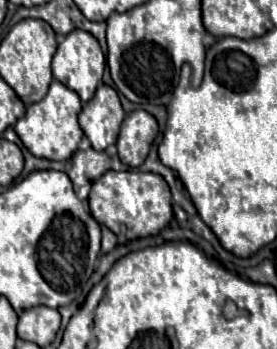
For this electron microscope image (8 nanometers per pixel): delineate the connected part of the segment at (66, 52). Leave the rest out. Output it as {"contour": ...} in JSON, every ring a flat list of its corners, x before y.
{"contour":[[75,29,73,33,69,33,59,43,59,47,57,47,55,55,53,55,51,69,53,69,53,77,57,81,61,81,69,89,77,91,77,95,81,97,81,101,89,101,93,97,97,85,101,83,101,77,103,77,103,71,105,71,105,55,101,51,99,41,91,33]]}

